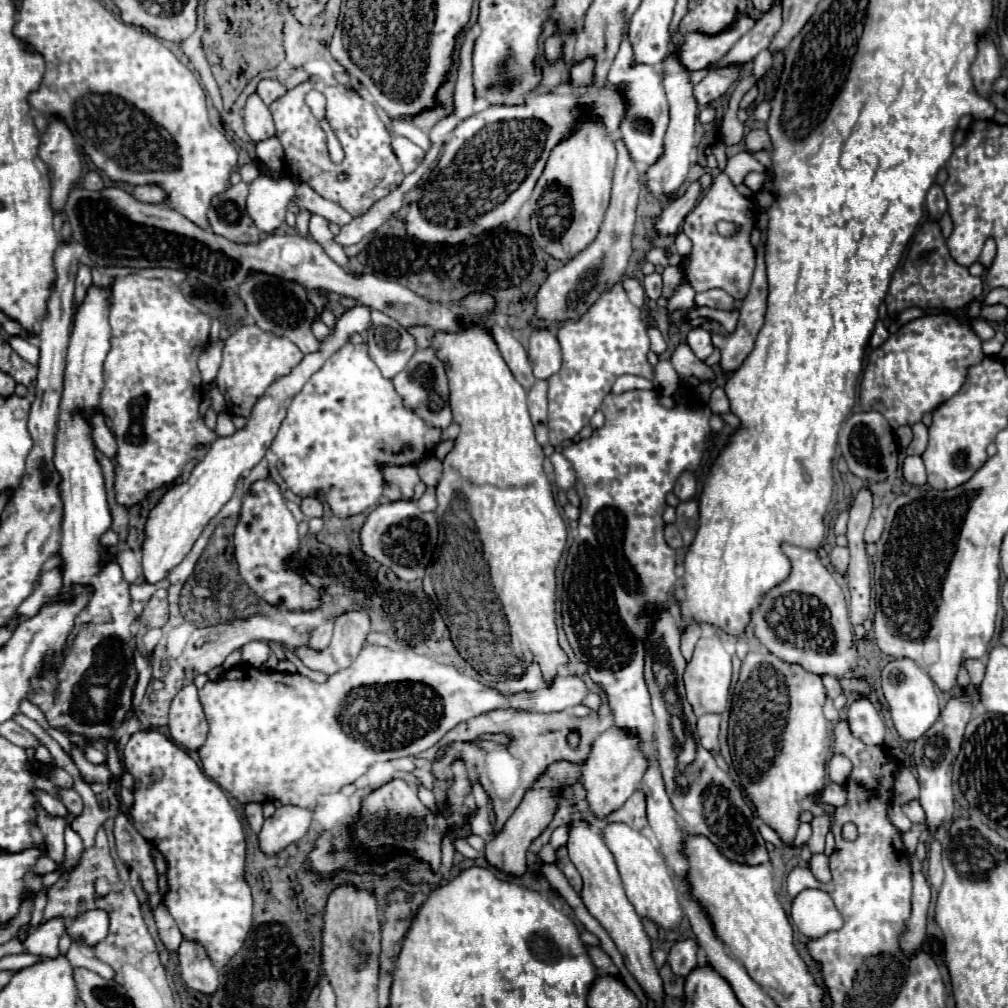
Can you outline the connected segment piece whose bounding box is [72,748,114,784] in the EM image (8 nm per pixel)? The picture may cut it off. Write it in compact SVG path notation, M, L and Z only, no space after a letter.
M78 748L72 750L72 760L76 762L76 766L78 766L80 774L84 776L84 780L88 780L88 782L104 782L104 784L108 784L114 778L112 772L108 770L108 766L104 766L104 764L100 764L100 766L90 764Z

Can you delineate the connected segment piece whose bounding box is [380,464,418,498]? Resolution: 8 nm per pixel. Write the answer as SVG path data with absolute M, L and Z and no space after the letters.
M382 464L380 466L380 472L382 472L382 478L384 482L392 482L392 484L398 484L404 492L404 496L412 496L412 488L414 484L418 482L418 472L414 466L388 466L388 464Z

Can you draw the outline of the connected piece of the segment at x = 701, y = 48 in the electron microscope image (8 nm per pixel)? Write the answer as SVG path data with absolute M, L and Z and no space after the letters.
M738 12L736 20L718 34L704 34L704 32L690 32L684 40L684 64L688 68L700 70L708 68L712 62L724 58L730 48L754 26L754 18L746 12Z

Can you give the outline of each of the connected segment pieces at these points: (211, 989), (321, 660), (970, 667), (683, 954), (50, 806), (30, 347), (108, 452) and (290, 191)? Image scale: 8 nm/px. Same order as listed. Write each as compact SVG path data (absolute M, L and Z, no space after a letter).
M182 942L178 950L180 958L180 976L190 990L212 996L218 990L218 972L212 968L208 956L204 956L204 948L200 944Z
M366 608L360 610L346 610L336 618L332 642L324 650L314 650L310 646L294 648L294 654L302 660L304 666L310 670L318 670L324 674L338 672L354 662L360 654L366 634L372 626L372 612Z
M970 658L970 660L966 660L964 666L966 666L968 674L970 674L972 684L978 688L980 682L982 682L982 678L984 678L984 662L982 662L982 660L974 660L974 658Z
M692 938L686 940L678 940L672 950L670 950L670 958L668 958L672 972L678 976L688 976L696 966L698 966L698 942Z
M38 790L38 792L34 792L34 794L38 796L38 802L42 804L42 808L44 808L48 814L52 814L52 816L66 816L66 814L68 814L68 810L64 808L64 804L62 804L58 798L46 794L44 790Z
M14 336L14 338L8 338L8 342L12 344L12 348L24 358L24 360L28 360L30 364L34 364L34 366L38 366L38 358L40 358L40 350L38 350L38 346L34 344L34 342L30 342L30 340L24 340L24 338L20 338L20 336Z
M94 412L94 414L90 416L90 428L92 428L92 440L94 440L96 448L98 448L104 456L108 456L110 460L114 460L116 440L114 440L112 432L108 430L102 412Z
M258 176L250 184L250 194L246 208L258 230L274 232L282 222L288 210L288 204L294 196L294 182L290 178L272 178Z

